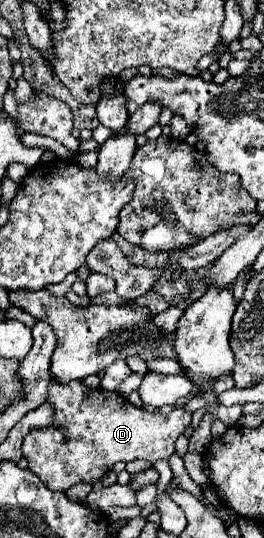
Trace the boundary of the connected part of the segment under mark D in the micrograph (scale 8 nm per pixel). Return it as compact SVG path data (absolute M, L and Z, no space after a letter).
M51 381L47 401L55 407L55 423L47 429L35 429L25 437L23 457L29 461L29 469L53 491L67 491L75 483L93 485L101 481L101 477L119 461L129 463L135 459L147 459L155 463L157 459L169 459L173 455L177 437L185 433L185 429L191 425L191 419L193 419L193 413L183 407L175 407L167 415L151 413L151 411L131 405L119 393L105 391L101 387L89 389L81 381L71 381L67 385L59 385Z

